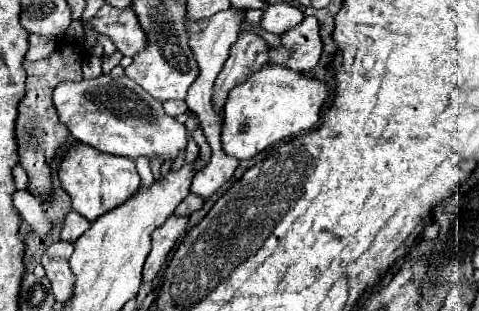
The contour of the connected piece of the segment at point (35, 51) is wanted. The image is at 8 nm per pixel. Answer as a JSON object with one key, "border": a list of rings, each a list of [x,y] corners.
{"border":[[[30,35],[28,41],[30,41],[30,49],[26,53],[28,61],[36,61],[36,59],[42,59],[42,57],[48,57],[48,53],[52,49],[56,49],[56,43],[52,39],[46,39],[46,37]]]}

